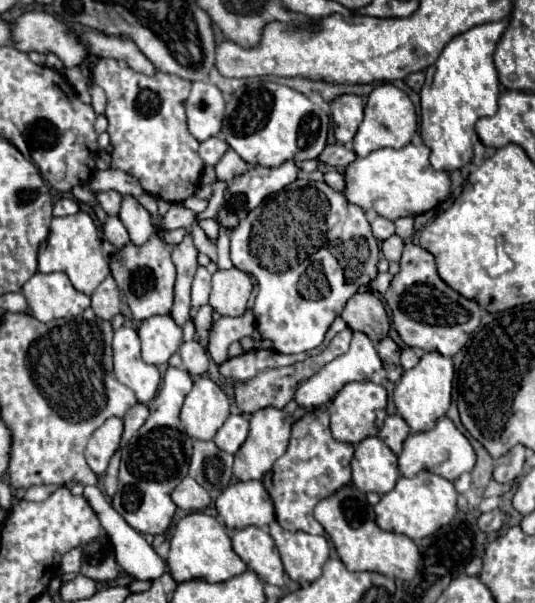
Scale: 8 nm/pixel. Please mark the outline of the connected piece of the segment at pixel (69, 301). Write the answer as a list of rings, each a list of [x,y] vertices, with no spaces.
[[[36,272],[24,286],[30,314],[40,322],[66,316],[80,316],[90,306],[90,296],[78,292],[66,274]]]

